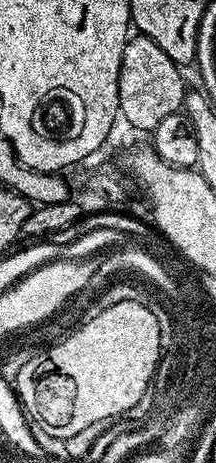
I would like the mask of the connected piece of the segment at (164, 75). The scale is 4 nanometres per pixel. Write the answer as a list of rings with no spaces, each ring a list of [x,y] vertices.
[[[133,35],[124,47],[118,74],[118,102],[123,123],[125,120],[130,127],[148,134],[162,118],[170,118],[170,114],[181,111],[186,100],[186,87],[180,72],[181,65],[166,58],[166,53],[151,38]]]

